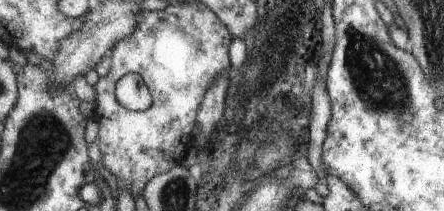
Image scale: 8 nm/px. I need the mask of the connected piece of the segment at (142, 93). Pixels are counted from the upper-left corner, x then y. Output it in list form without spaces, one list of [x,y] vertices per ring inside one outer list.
[[[137,72],[123,75],[113,90],[119,104],[128,110],[144,111],[152,104],[151,91]]]

